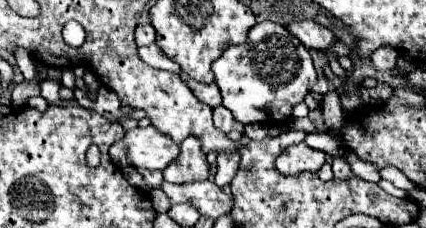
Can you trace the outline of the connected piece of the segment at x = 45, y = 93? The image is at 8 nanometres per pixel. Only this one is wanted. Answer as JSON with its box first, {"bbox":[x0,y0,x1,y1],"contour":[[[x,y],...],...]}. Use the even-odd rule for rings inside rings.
{"bbox":[40,79,62,104],"contour":[[[44,79],[40,81],[40,89],[42,89],[42,97],[50,104],[62,103],[60,95],[58,95],[58,89],[60,89],[60,83],[54,81],[54,79]]]}

